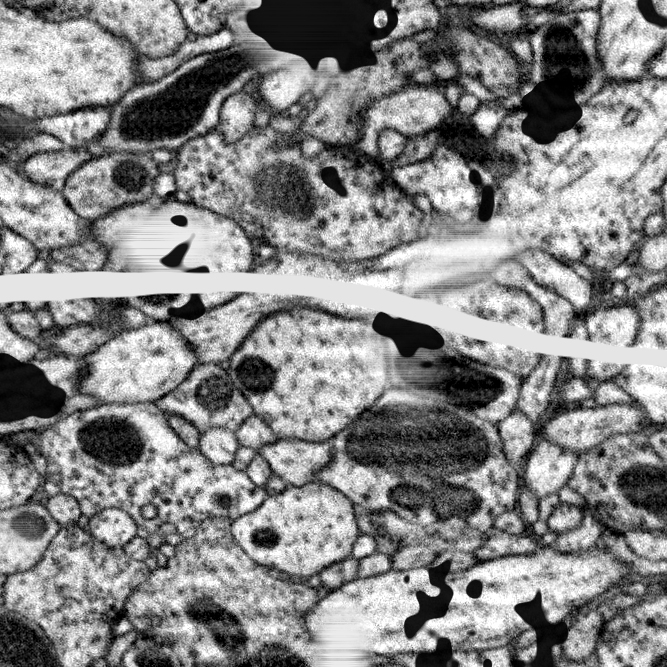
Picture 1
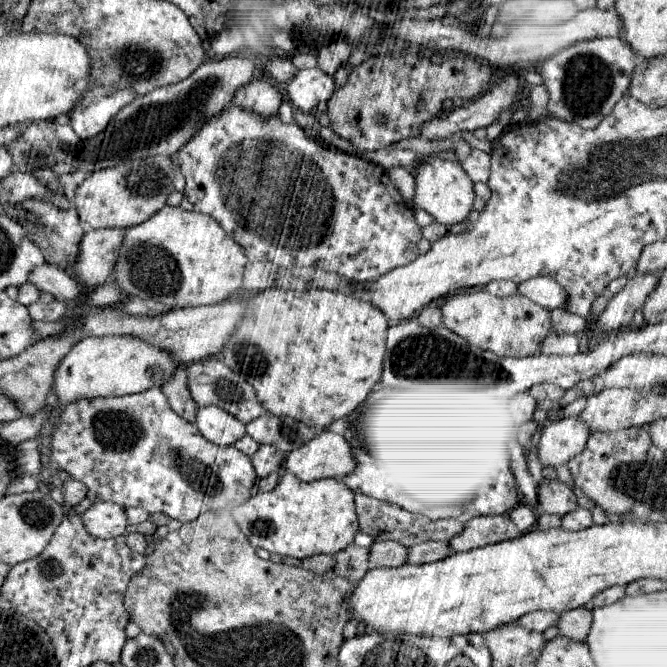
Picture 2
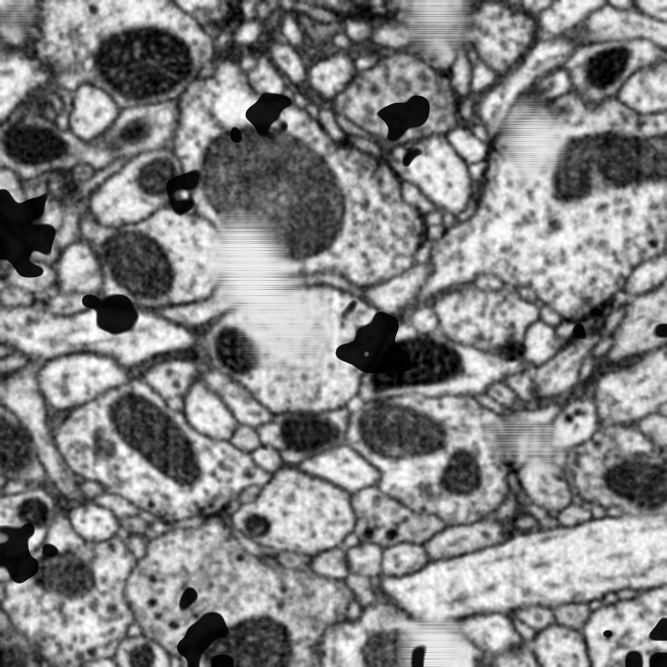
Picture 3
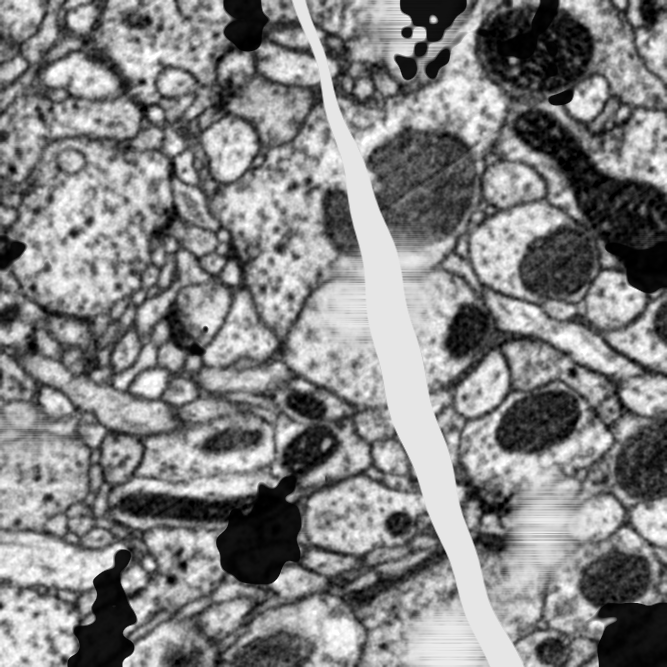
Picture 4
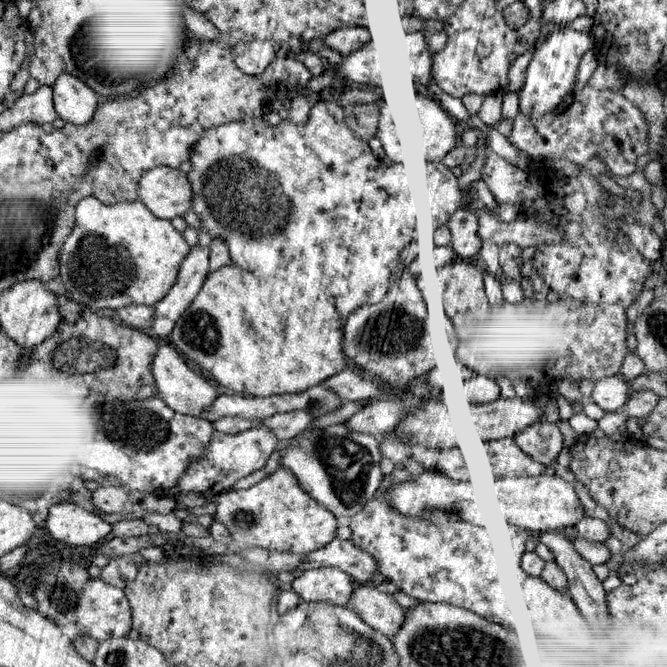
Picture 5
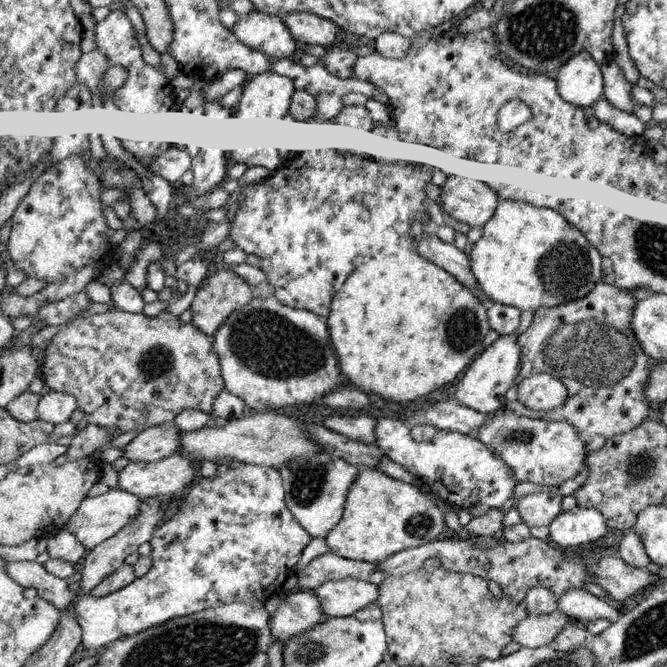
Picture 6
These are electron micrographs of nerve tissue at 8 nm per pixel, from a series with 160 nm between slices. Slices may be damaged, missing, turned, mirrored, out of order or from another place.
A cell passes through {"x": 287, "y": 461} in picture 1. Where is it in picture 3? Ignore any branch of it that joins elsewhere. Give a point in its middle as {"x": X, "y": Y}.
{"x": 342, "y": 467}

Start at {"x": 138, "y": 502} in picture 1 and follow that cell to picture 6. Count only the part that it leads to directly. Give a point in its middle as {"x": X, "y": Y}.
{"x": 543, "y": 452}

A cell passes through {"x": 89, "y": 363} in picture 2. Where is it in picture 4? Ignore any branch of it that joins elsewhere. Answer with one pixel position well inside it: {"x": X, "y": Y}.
{"x": 648, "y": 395}

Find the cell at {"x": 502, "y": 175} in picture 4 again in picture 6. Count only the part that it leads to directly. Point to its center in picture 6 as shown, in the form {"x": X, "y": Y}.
{"x": 465, "y": 198}

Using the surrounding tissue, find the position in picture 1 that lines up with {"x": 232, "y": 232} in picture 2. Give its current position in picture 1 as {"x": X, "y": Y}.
{"x": 233, "y": 224}

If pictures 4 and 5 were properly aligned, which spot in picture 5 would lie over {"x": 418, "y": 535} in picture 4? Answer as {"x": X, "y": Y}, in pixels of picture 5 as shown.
{"x": 226, "y": 533}

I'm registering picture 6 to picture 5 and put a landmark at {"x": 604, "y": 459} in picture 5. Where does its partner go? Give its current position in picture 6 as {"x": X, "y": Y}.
{"x": 66, "y": 470}

